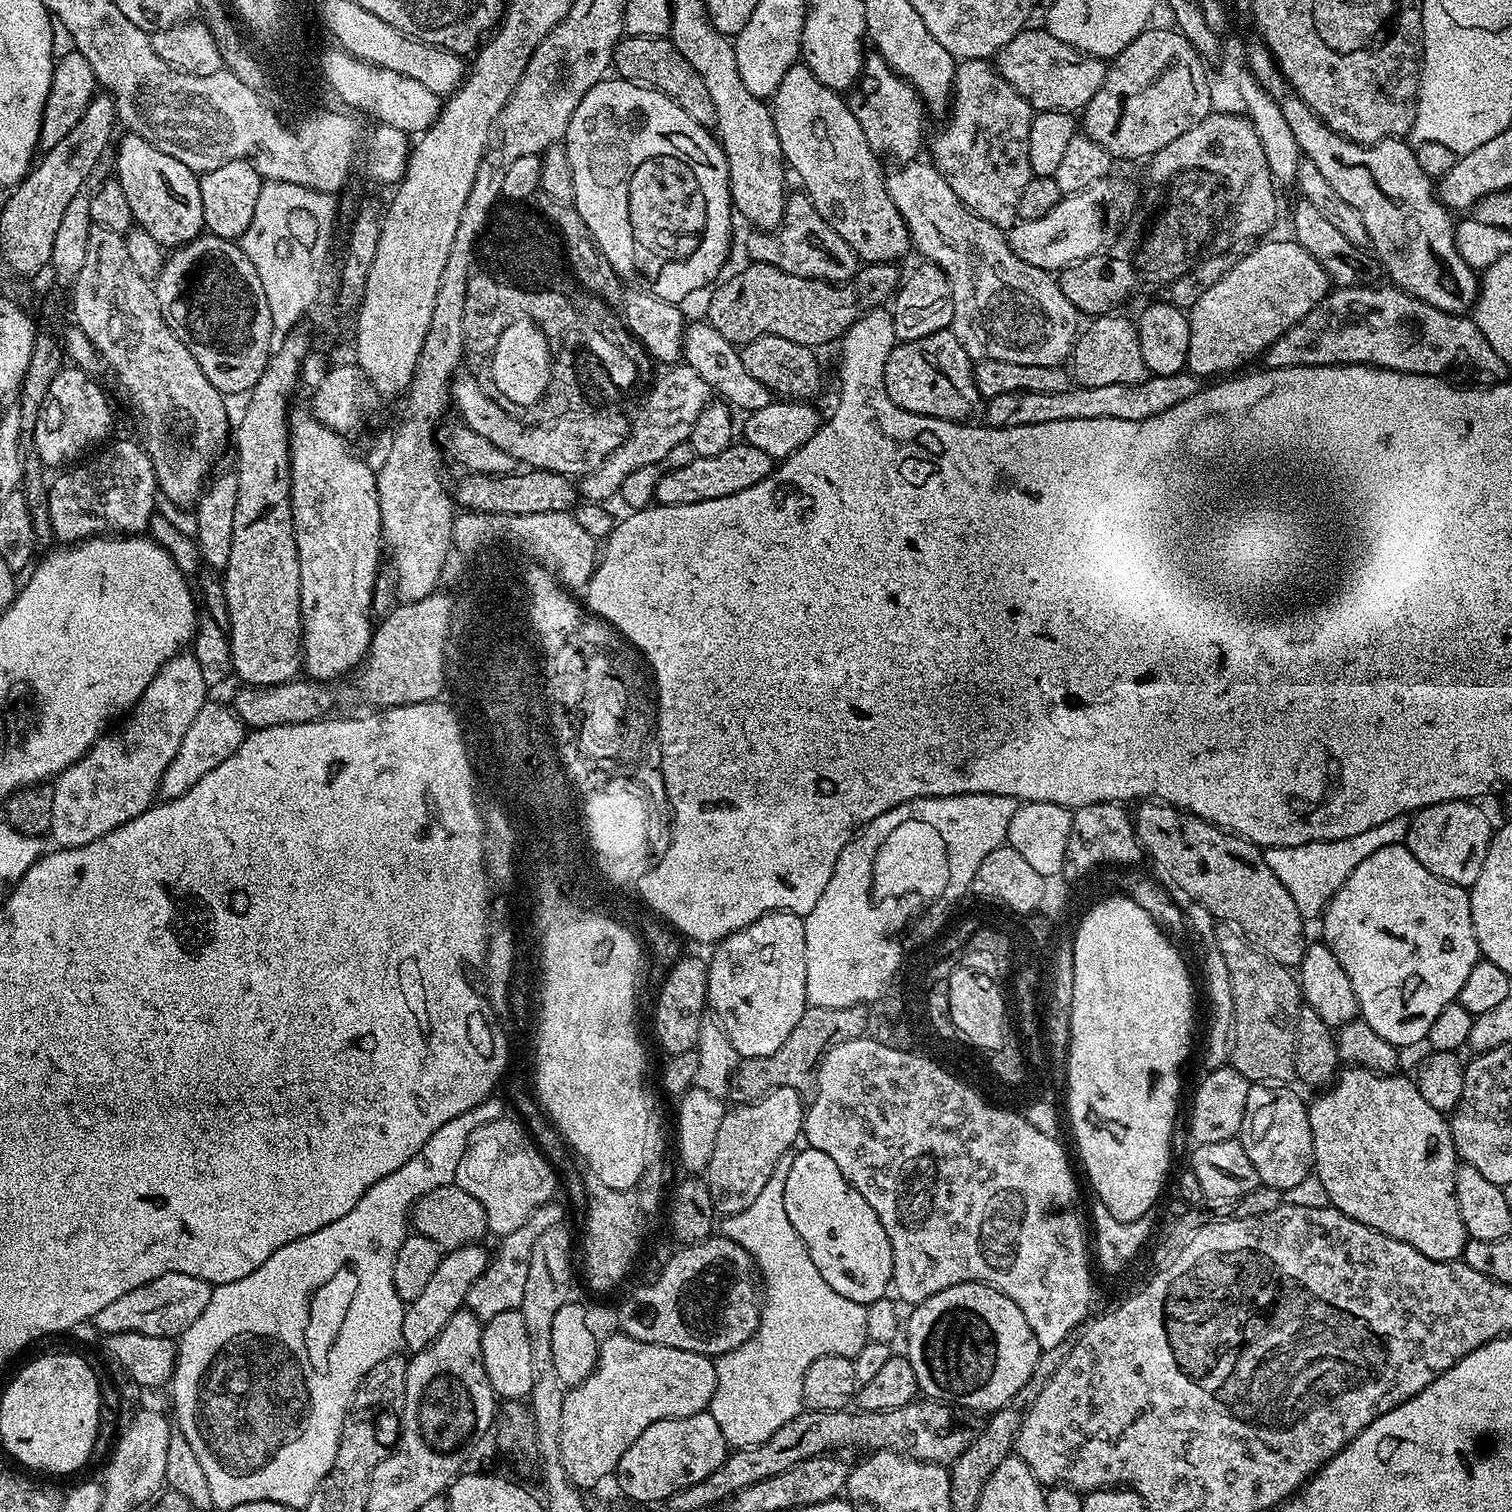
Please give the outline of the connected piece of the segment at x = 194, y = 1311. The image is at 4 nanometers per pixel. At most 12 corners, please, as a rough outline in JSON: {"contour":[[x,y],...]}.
{"contour":[[162,1278],[98,1310],[104,1336],[176,1338],[202,1314],[213,1285]]}

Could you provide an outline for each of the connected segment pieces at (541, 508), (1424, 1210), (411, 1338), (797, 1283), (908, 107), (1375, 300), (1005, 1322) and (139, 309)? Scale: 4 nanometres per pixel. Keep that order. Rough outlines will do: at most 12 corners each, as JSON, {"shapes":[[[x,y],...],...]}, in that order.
{"shapes":[[[554,471],[467,473],[452,496],[467,511],[567,512],[575,483]],[[1348,1066],[1308,1104],[1328,1203],[1459,1260],[1458,1157],[1415,1079]],[[483,1243],[445,1251],[404,1309],[402,1338],[421,1352],[465,1307],[486,1270]],[[782,1154],[723,1235],[752,1255],[760,1324],[714,1360],[736,1450],[804,1408],[823,1356],[855,1358],[867,1307],[818,1274],[786,1218]],[[878,54],[847,97],[866,142],[897,165],[925,147],[926,105]],[[1395,286],[1336,288],[1264,368],[1509,375],[1475,319]],[[962,1282],[908,1316],[920,1392],[1006,1406],[1042,1349],[999,1288]],[[92,227],[70,308],[140,415],[156,486],[200,499],[226,397],[121,233]]]}

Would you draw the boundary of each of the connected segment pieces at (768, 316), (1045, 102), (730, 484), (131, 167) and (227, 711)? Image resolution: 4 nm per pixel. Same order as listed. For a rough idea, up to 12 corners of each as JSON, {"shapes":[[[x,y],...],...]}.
{"shapes":[[[755,262],[708,300],[737,346],[777,336],[839,341],[902,283],[864,264],[842,284]],[[1025,27],[994,57],[1036,112],[1079,113],[1101,57]],[[733,442],[664,470],[656,504],[726,498],[773,471],[766,450]],[[131,134],[114,178],[160,244],[205,231],[197,173]],[[205,700],[159,799],[186,794],[194,782],[242,746],[246,725],[229,705]]]}

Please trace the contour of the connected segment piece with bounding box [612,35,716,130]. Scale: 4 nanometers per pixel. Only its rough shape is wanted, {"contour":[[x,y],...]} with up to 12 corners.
{"contour":[[625,35],[619,79],[661,92],[715,129],[714,101],[667,35]]}

